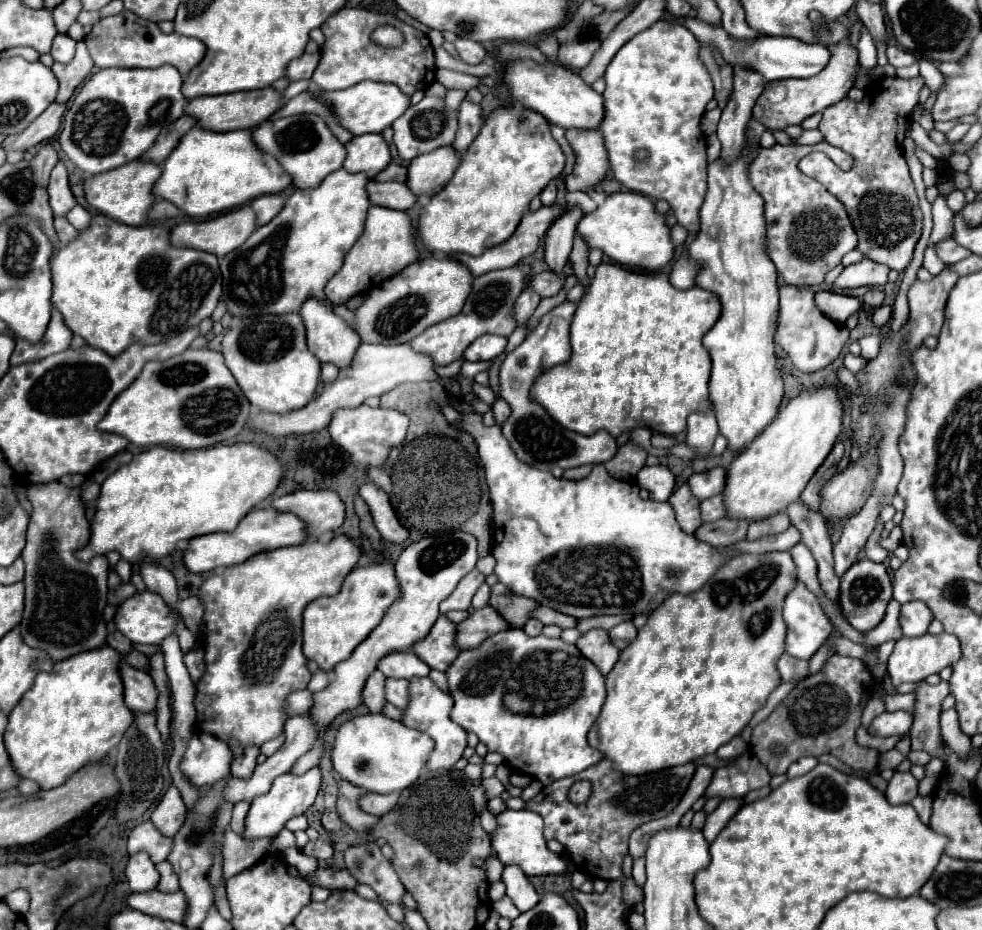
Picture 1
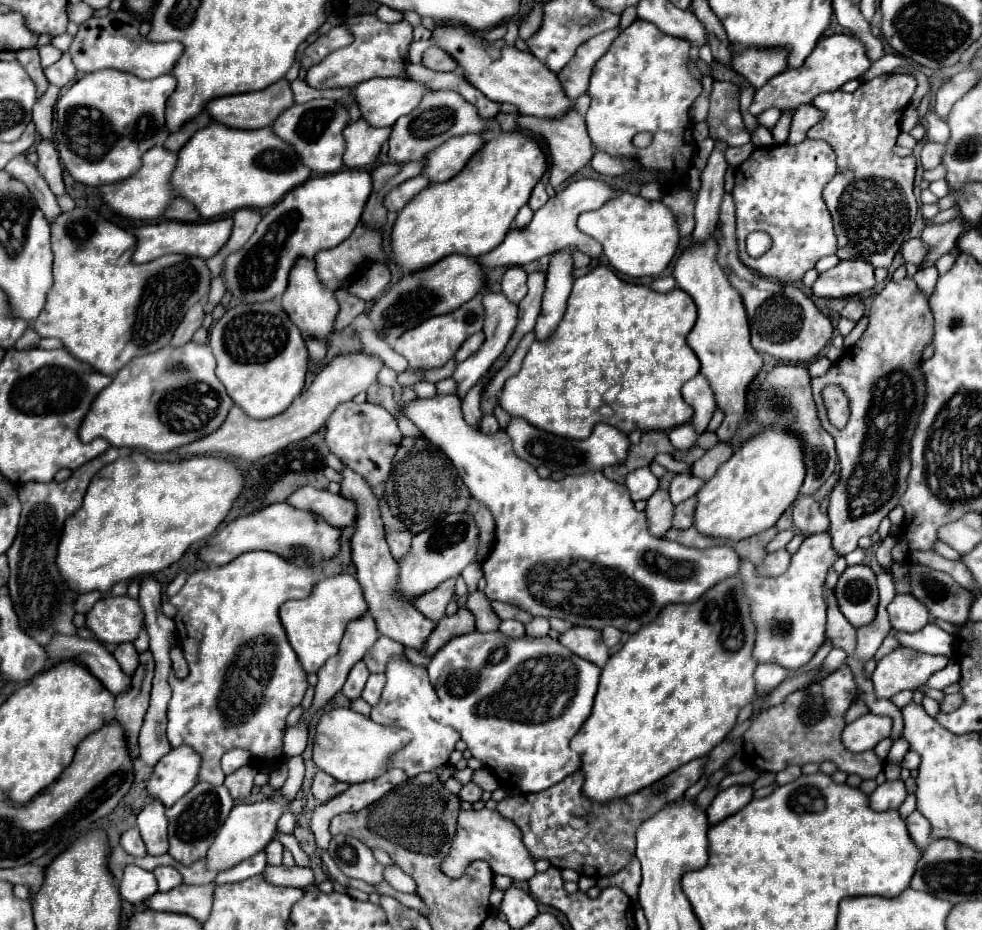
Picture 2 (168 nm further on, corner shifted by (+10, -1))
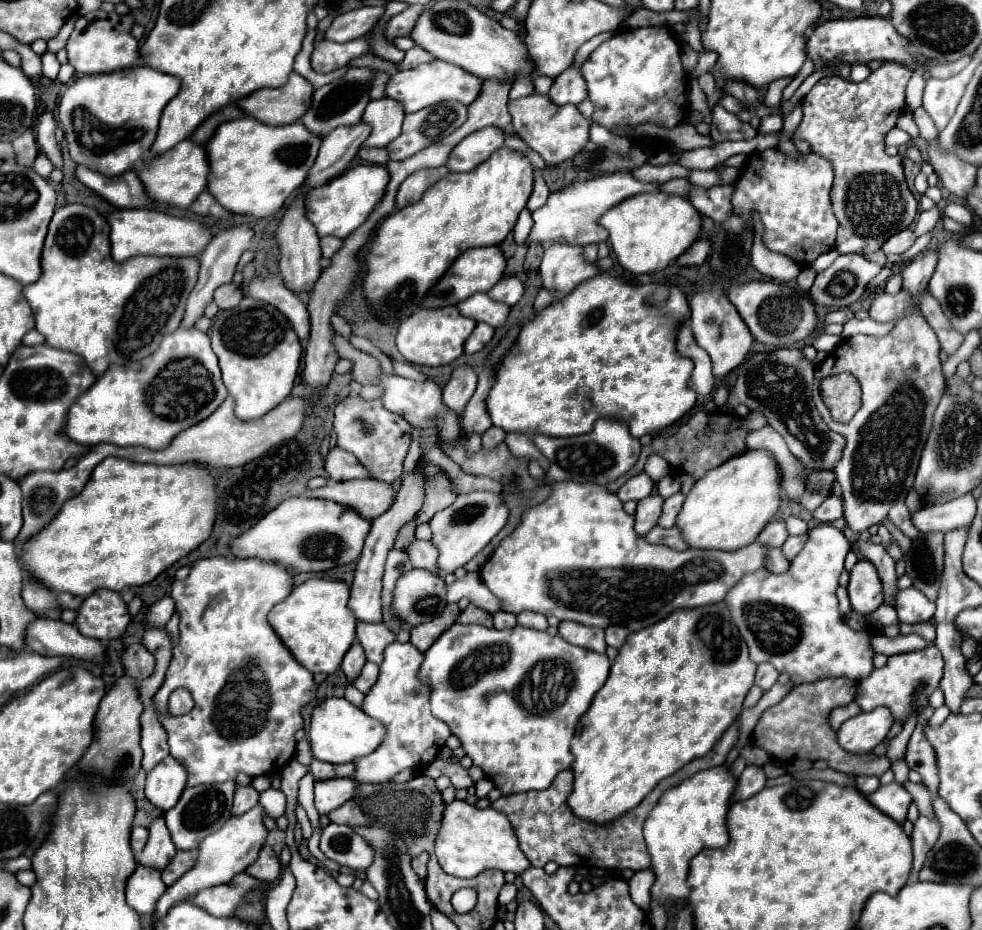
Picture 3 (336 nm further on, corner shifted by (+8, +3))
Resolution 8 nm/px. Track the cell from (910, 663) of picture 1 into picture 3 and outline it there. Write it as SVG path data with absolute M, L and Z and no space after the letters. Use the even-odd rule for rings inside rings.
M930 645L920 651L912 653L900 653L892 655L882 669L874 669L872 675L862 679L858 683L858 695L856 703L862 707L862 711L872 711L876 707L886 707L892 713L892 719L896 723L906 723L910 715L920 713L922 709L928 707L928 697L938 689L940 679L944 673L944 661L942 653L938 653L936 645Z

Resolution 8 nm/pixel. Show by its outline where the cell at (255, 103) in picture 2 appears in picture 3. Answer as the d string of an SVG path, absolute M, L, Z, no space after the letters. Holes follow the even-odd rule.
M292 71L286 85L278 89L258 89L256 93L240 99L238 107L262 123L286 125L298 121L302 113L306 113L312 93L314 87Z

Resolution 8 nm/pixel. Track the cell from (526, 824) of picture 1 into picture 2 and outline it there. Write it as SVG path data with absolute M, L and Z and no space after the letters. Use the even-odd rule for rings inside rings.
M482 809L482 811L460 811L458 817L458 833L452 841L452 851L442 863L442 871L448 877L460 877L464 869L476 861L484 859L492 867L492 873L496 875L506 875L514 881L528 881L534 873L534 859L530 857L528 849L522 843L522 833L516 827L514 821L508 821L506 817L500 817L500 813L492 809Z

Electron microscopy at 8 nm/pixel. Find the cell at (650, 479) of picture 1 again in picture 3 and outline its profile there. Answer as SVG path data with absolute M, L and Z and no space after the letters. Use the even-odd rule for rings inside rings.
M640 473L640 475L628 479L628 481L618 489L616 495L618 495L620 501L630 501L630 499L640 501L640 499L648 497L648 495L652 493L652 489L654 489L654 481L652 481L646 473Z

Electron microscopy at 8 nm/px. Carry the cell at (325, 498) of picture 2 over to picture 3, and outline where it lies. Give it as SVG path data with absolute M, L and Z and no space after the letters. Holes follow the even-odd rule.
M352 479L344 483L330 483L326 487L310 491L312 497L318 499L332 499L336 503L348 505L352 509L358 509L358 513L366 519L380 517L390 509L394 503L396 491L390 483L374 481L374 479Z

